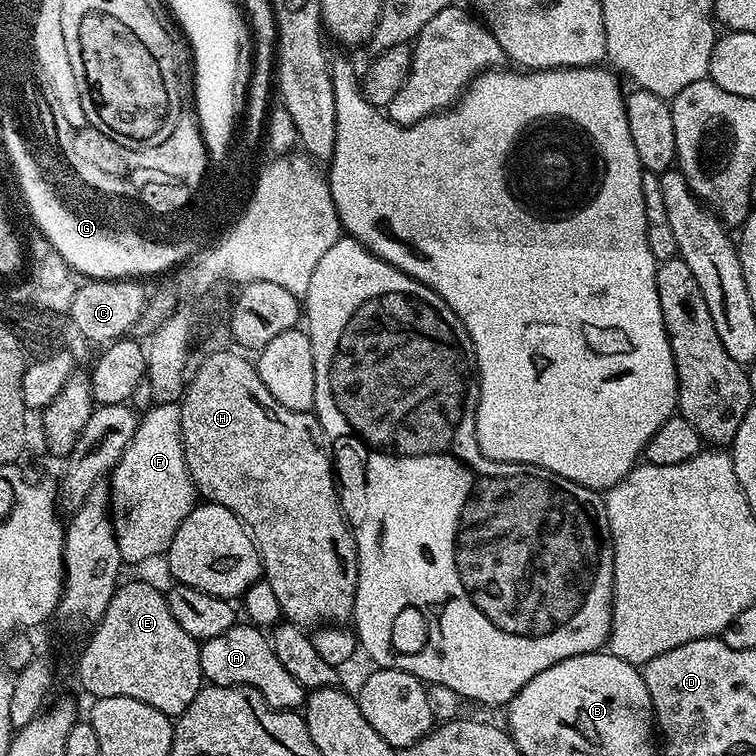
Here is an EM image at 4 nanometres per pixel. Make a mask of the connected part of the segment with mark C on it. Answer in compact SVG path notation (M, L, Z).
M121 278L119 280L89 279L77 287L72 295L66 316L72 319L72 324L88 340L93 340L99 346L107 346L113 340L129 335L132 327L141 321L146 307L144 288L139 279Z

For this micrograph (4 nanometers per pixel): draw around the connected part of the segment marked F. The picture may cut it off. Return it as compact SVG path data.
M153 403L139 417L130 446L110 473L110 487L121 561L125 565L140 564L151 556L163 557L174 534L178 534L178 526L186 522L198 503L196 484L184 457L179 403Z

